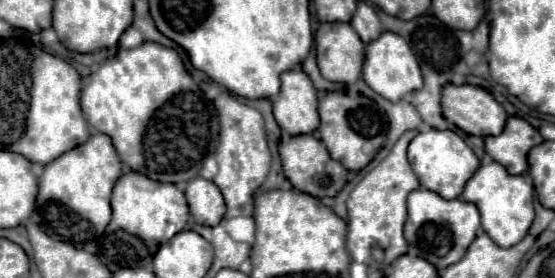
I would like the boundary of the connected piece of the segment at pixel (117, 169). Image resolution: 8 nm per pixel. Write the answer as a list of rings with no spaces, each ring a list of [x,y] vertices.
[[[94,134],[82,146],[68,150],[66,154],[58,156],[54,162],[44,166],[44,172],[38,180],[38,198],[36,198],[36,212],[42,216],[44,226],[62,242],[70,242],[74,246],[82,246],[90,240],[96,240],[104,234],[110,222],[110,194],[116,180],[122,174],[122,162],[112,146],[112,140],[106,134]]]

